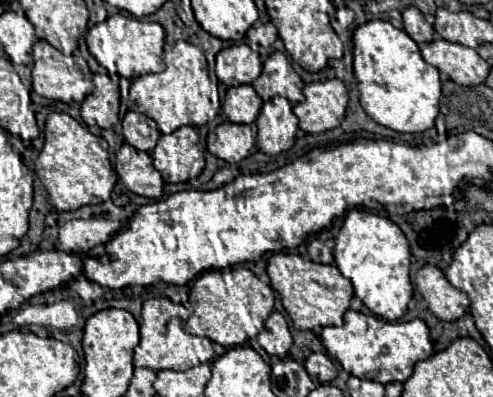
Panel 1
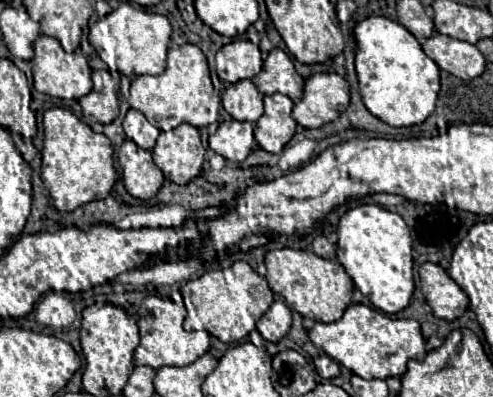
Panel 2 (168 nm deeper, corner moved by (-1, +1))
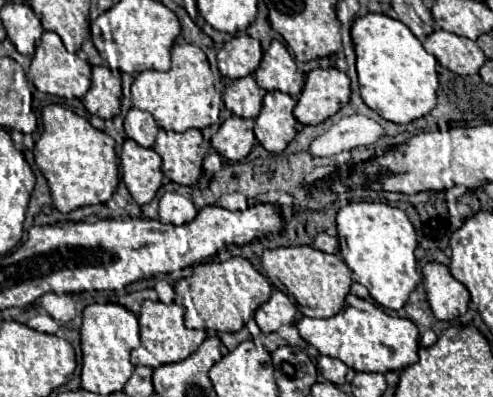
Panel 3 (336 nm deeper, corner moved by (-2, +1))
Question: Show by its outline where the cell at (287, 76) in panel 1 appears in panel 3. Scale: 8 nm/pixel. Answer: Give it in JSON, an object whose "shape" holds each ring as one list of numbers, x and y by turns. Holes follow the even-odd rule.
{"shape":[[274,40,270,48,264,52,258,70,254,72,254,78,260,88,280,90,294,98,298,98,298,92,302,92,302,86,304,86,304,74,300,72,300,88,298,88,296,62,288,54,286,46,278,40]]}

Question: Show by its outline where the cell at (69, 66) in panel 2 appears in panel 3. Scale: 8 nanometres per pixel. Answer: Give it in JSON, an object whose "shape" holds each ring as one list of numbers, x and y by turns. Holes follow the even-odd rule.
{"shape":[[44,32,40,46,34,52,32,64,30,64,30,80,40,92,62,96,62,98,82,98,90,88,90,72,92,66,86,60,80,60,76,53,70,53,58,34]]}

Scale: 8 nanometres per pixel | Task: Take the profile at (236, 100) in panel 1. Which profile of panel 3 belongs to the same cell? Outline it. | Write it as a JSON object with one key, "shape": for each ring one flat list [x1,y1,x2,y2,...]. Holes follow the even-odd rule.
{"shape":[[254,76,232,80,224,90,224,104,240,118,256,118,262,108,262,90]]}

